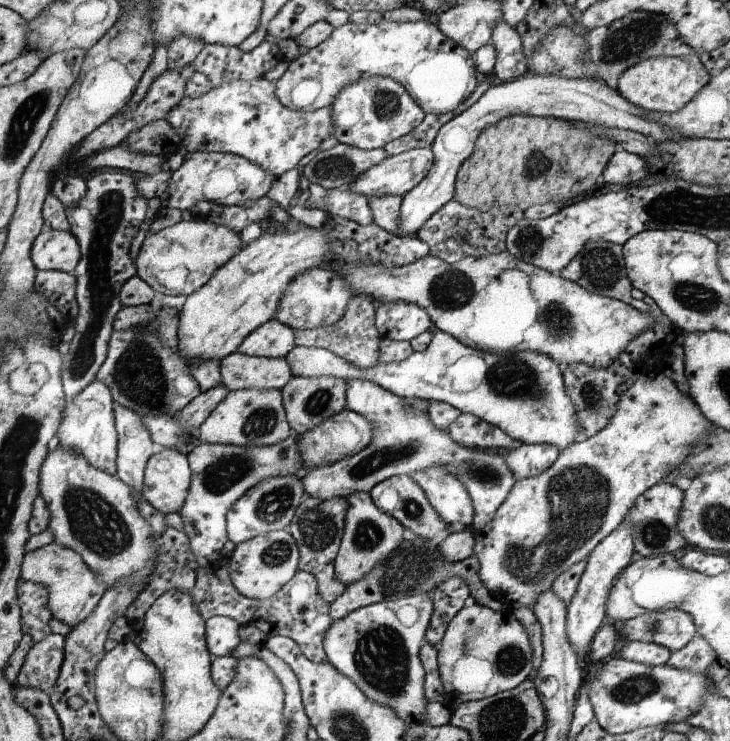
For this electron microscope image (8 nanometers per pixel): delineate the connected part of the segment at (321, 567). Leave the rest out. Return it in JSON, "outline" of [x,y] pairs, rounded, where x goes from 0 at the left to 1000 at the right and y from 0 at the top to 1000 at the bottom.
{"outline":[[[419,664],[404,692],[403,703],[392,713],[410,735],[414,748],[411,769],[427,772],[436,780],[438,800],[452,814],[459,812],[475,796],[475,791],[459,780],[459,754],[474,718],[478,687],[479,677],[475,671],[442,675]]]}

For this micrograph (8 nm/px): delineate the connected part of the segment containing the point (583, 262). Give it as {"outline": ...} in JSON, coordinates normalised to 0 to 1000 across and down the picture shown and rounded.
{"outline":[[[830,324],[805,327],[797,340],[790,343],[790,348],[785,348],[785,354],[768,367],[768,371],[777,378],[784,378],[805,389],[807,394],[812,394],[812,397],[823,397],[823,399],[852,405],[868,413],[873,418],[878,418],[878,421],[899,420],[897,412],[889,413],[884,408],[875,408],[875,404],[866,398],[870,389],[859,367],[855,332]]]}

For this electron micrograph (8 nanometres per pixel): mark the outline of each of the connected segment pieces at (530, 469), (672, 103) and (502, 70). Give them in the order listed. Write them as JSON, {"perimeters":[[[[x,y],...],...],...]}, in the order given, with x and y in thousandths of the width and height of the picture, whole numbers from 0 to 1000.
{"perimeters":[[[[715,599],[696,613],[695,626],[700,629],[708,649],[741,642],[767,617],[768,607],[758,599]]],[[[953,73],[911,77],[892,76],[851,100],[844,119],[862,138],[879,147],[901,151],[927,151],[941,142],[974,108],[978,97],[970,96]]],[[[689,28],[675,45],[674,57],[679,65],[677,100],[692,112],[726,100],[726,80],[714,46]]]]}

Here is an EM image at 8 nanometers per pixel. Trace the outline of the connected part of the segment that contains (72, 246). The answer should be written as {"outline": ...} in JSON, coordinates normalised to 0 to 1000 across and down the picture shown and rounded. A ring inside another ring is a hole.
{"outline":[[[64,302],[47,327],[42,345],[52,366],[100,370],[112,348],[111,331],[99,312],[78,310]]]}

